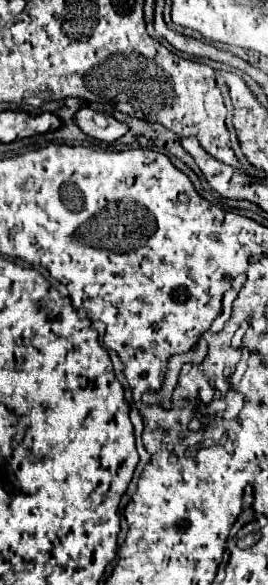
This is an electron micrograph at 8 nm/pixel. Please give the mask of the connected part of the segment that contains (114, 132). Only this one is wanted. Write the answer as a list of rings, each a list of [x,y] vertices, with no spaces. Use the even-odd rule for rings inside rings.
[[[89,107],[79,109],[73,115],[73,121],[85,135],[99,139],[99,141],[107,141],[107,143],[117,141],[119,137],[123,137],[127,133],[127,125],[119,123],[115,117],[111,117],[107,113],[97,113]]]

